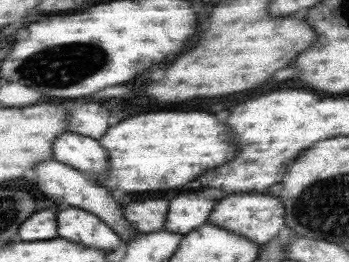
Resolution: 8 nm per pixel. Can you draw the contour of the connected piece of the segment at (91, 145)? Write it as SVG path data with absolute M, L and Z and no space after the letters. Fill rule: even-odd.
M66 131L54 139L54 157L56 161L86 174L98 183L100 176L108 170L106 147L97 139L80 135L78 132Z

